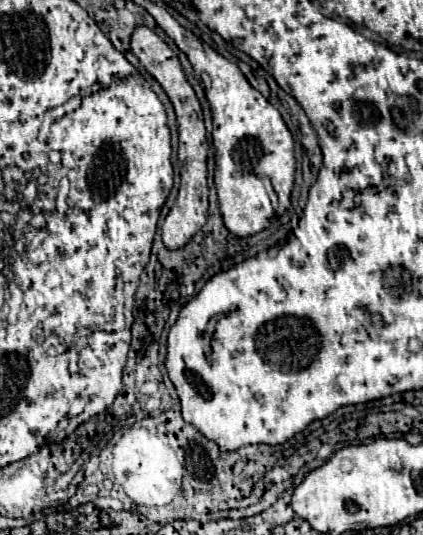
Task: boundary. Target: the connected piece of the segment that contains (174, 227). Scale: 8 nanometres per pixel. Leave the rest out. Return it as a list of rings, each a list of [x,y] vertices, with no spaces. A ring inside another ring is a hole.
[[[137,26],[133,30],[131,36],[131,52],[139,58],[141,66],[161,84],[161,88],[165,90],[165,94],[169,96],[175,114],[177,114],[177,124],[179,124],[179,162],[181,162],[181,186],[179,186],[179,194],[177,194],[177,202],[173,204],[173,208],[169,210],[165,222],[163,222],[163,244],[171,250],[181,248],[189,242],[189,238],[205,224],[207,220],[207,196],[209,196],[209,188],[207,188],[207,134],[205,134],[205,126],[203,126],[203,112],[201,112],[201,104],[191,88],[191,84],[187,82],[181,64],[177,60],[177,56],[173,54],[173,50],[147,26]]]

